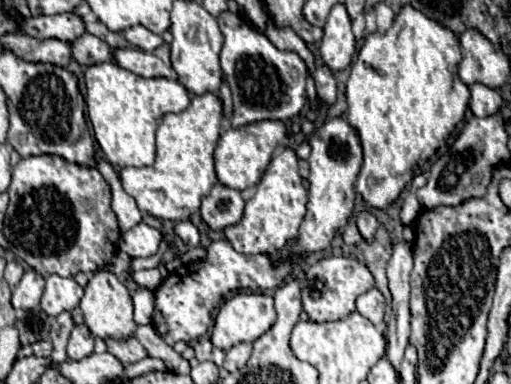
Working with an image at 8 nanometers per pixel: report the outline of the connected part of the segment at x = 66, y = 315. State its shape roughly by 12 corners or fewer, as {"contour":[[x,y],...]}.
{"contour":[[72,314],[56,316],[50,338],[54,344],[52,360],[68,360],[66,342],[74,328]]}

